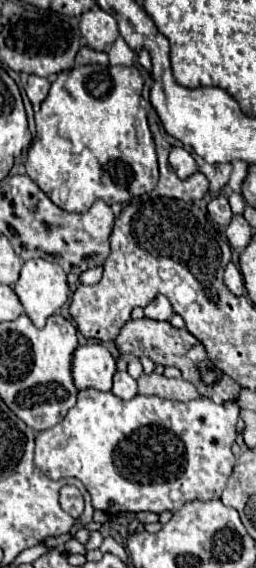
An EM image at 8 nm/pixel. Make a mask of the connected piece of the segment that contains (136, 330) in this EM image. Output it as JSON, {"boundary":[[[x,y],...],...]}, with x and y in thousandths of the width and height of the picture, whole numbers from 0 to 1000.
{"boundary":[[[586,560],[500,563],[469,577],[469,588],[453,592],[453,613],[469,623],[523,623],[531,630],[578,627],[609,641],[688,644],[711,655],[711,665],[758,673],[766,680],[773,680],[773,665],[758,665],[758,637],[789,637],[789,630],[805,630],[797,609],[727,577],[695,581],[672,577],[664,567],[602,567]]]}

